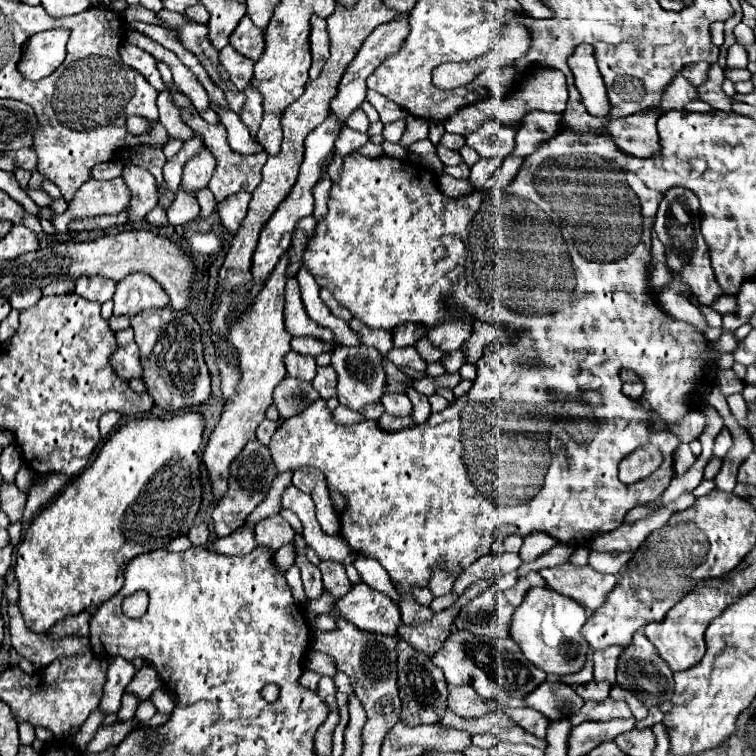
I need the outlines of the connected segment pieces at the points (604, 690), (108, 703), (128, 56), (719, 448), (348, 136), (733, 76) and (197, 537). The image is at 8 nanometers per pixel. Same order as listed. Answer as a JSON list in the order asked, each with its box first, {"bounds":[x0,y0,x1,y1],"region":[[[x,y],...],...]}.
[{"bounds":[575,682,609,700],"region":[[[587,682],[587,684],[579,684],[575,686],[575,692],[579,692],[579,696],[583,696],[583,700],[605,700],[609,696],[609,682]]]},{"bounds":[99,658,135,714],"region":[[[107,658],[107,682],[103,688],[103,696],[99,702],[99,710],[103,714],[117,714],[121,708],[121,698],[125,692],[125,686],[135,674],[135,668],[131,662],[123,658]]]},{"bounds":[119,42,165,92],"region":[[[123,42],[121,48],[119,48],[119,54],[121,54],[123,64],[127,64],[127,66],[131,66],[133,70],[141,72],[141,74],[147,78],[147,82],[149,82],[157,92],[163,92],[163,90],[165,90],[165,86],[163,86],[163,82],[161,82],[161,74],[159,74],[157,66],[155,66],[155,58],[153,58],[149,52],[145,52],[145,50],[141,50],[141,48],[133,46],[133,44]]]},{"bounds":[713,428,733,459],"region":[[[723,428],[715,440],[713,454],[721,459],[727,454],[728,450],[733,447],[733,438],[730,432]]]},{"bounds":[335,128,369,156],"region":[[[343,128],[337,142],[335,142],[335,154],[337,156],[349,156],[353,152],[357,152],[365,142],[369,140],[367,134],[361,134],[361,132],[355,132],[351,128]]]},{"bounds":[725,68,751,82],"region":[[[725,68],[725,78],[731,82],[751,80],[751,72],[747,68]]]},{"bounds":[187,522,209,546],"region":[[[199,522],[189,530],[187,536],[193,542],[193,546],[205,546],[207,544],[207,536],[209,536],[209,526],[205,522]]]}]

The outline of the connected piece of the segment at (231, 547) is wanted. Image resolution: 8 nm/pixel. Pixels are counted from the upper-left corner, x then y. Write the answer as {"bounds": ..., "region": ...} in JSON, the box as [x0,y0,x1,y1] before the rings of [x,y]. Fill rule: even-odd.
{"bounds":[211,528,257,556],"region":[[[239,528],[239,532],[233,532],[231,536],[219,538],[211,550],[219,552],[219,554],[229,554],[229,556],[243,556],[243,554],[251,554],[253,548],[257,546],[253,530],[251,528]]]}

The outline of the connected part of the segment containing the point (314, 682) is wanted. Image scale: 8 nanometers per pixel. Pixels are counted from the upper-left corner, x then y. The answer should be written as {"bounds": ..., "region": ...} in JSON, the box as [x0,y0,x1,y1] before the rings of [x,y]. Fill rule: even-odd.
{"bounds":[301,670,321,690],"region":[[[305,670],[303,674],[301,674],[301,684],[303,686],[307,686],[307,688],[311,688],[311,690],[317,690],[319,688],[319,680],[321,680],[321,674],[317,674],[317,672],[313,672],[313,670]]]}

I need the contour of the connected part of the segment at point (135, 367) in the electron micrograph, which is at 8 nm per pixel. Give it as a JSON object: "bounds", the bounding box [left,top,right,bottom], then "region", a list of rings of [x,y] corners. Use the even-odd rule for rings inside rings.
{"bounds":[111,342,143,380],"region":[[[133,342],[133,344],[119,348],[111,358],[111,366],[125,380],[131,380],[131,378],[141,380],[143,378],[143,366],[139,364],[139,346]]]}

